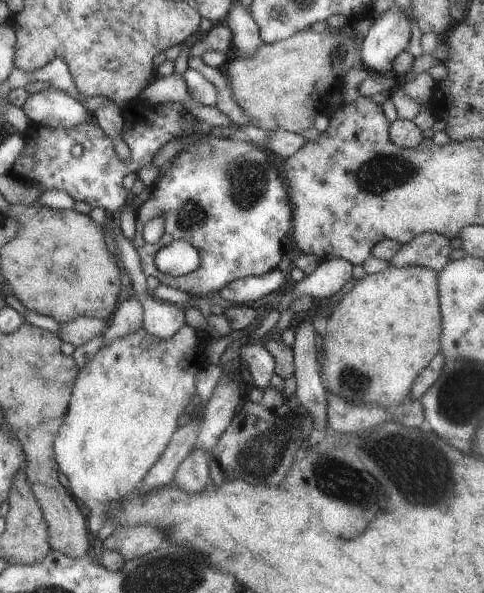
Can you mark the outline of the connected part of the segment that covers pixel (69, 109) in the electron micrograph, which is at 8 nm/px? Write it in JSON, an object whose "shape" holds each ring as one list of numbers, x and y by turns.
{"shape":[[54,88,28,95,21,109,30,122,55,129,77,125,90,117,82,104]]}

